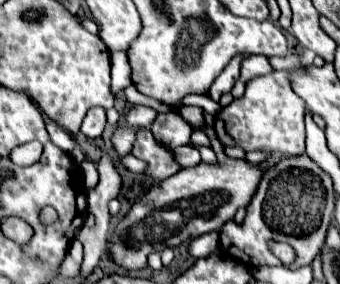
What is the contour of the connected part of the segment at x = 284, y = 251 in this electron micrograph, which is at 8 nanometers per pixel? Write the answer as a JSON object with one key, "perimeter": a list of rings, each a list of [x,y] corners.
{"perimeter":[[[272,242],[270,246],[272,246],[272,248],[270,248],[270,250],[272,250],[272,254],[276,254],[284,266],[288,266],[288,264],[292,264],[292,262],[296,260],[296,258],[294,258],[294,254],[296,254],[296,252],[294,252],[294,250],[292,250],[288,244]]]}

